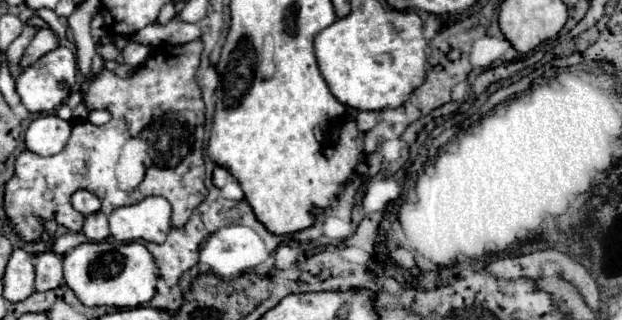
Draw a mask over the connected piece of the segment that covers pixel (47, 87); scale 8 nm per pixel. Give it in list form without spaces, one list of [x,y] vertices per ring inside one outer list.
[[[56,47],[16,77],[16,93],[30,113],[54,111],[76,85],[76,57],[68,47]]]

